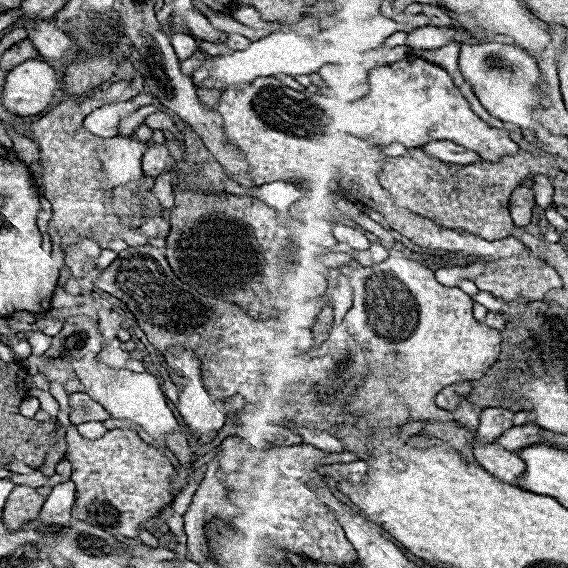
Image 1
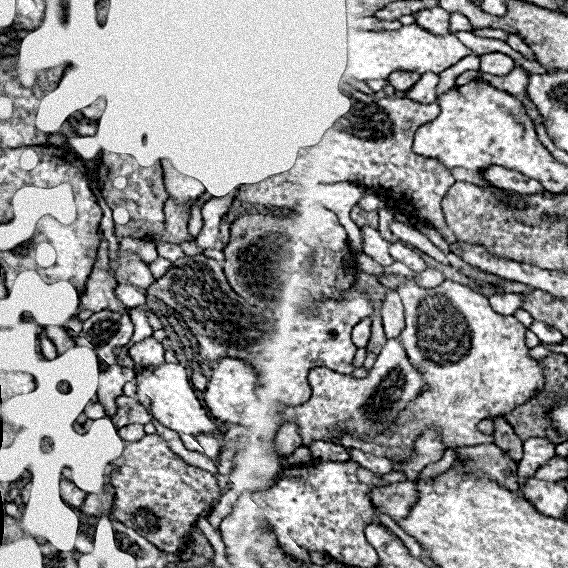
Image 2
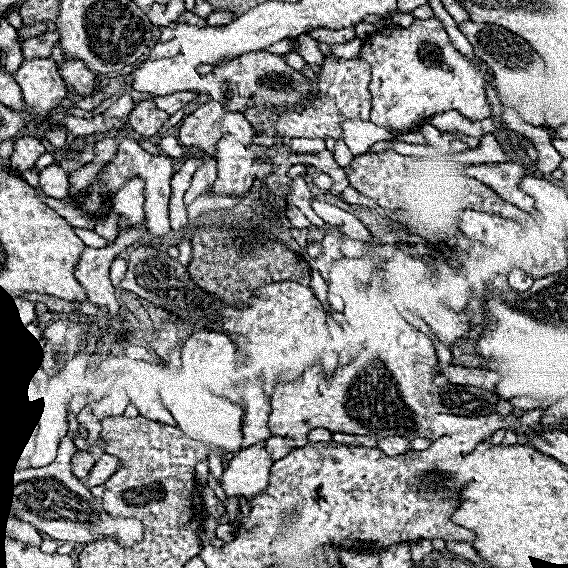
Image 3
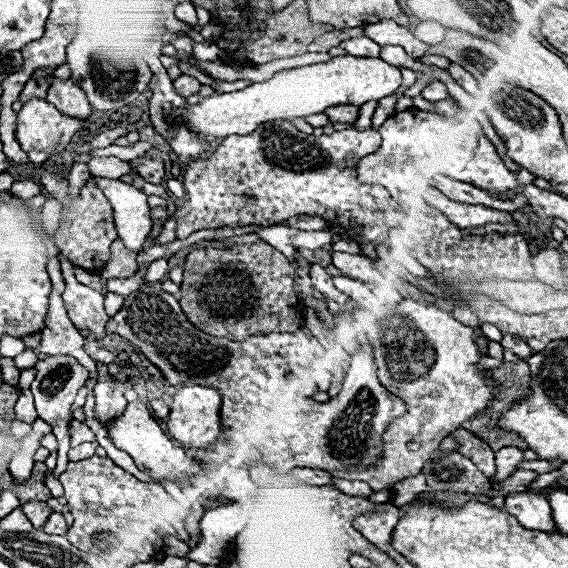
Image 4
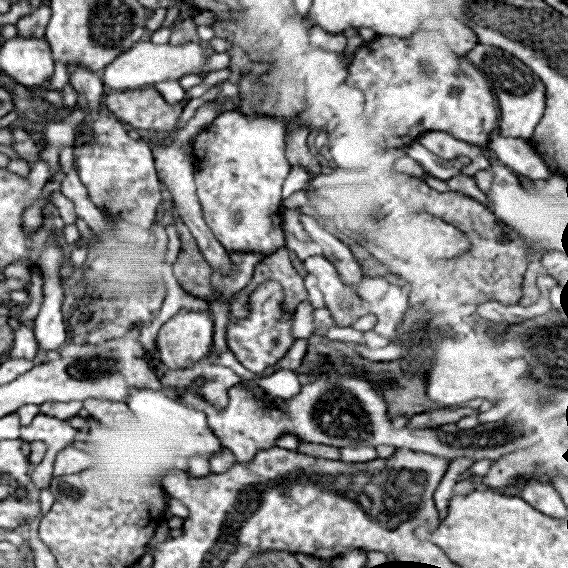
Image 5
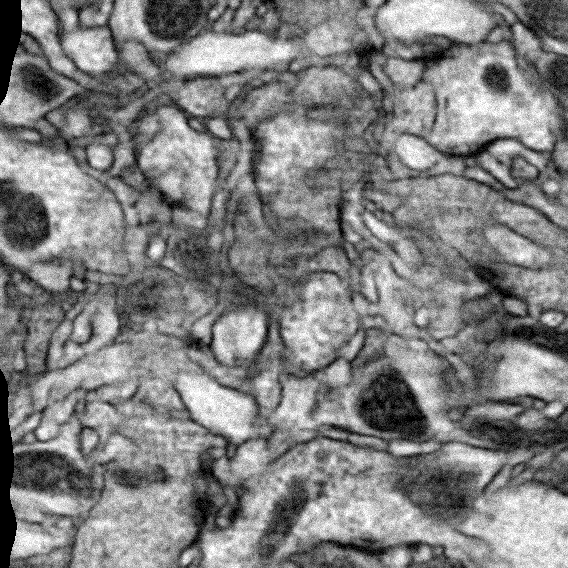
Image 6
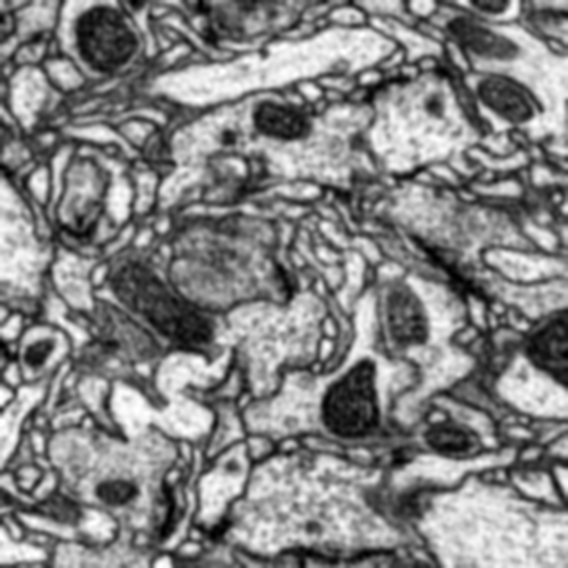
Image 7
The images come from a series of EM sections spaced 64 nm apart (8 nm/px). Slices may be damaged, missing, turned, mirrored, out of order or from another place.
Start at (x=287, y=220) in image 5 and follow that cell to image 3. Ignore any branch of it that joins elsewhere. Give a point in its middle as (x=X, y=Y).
(x=300, y=196)

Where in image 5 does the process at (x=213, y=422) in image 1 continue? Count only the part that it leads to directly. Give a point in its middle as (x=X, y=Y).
(x=187, y=338)

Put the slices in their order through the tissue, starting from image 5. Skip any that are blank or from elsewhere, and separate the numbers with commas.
5, 6, 3, 7, 4, 2, 1

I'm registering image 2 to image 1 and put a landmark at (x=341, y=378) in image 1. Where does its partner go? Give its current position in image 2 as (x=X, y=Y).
(x=390, y=398)

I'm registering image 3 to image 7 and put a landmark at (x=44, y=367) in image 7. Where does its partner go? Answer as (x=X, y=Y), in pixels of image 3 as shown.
(x=70, y=364)

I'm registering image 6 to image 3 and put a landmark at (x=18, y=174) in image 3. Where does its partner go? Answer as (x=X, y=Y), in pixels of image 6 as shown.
(x=64, y=143)

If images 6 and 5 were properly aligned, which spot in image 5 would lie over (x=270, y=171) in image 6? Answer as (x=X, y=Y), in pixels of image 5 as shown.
(x=212, y=181)

